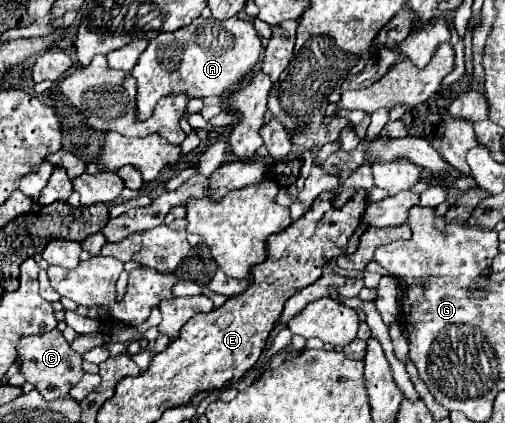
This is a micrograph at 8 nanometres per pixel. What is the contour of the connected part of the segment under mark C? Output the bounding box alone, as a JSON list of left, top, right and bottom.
[17,328,85,400]

